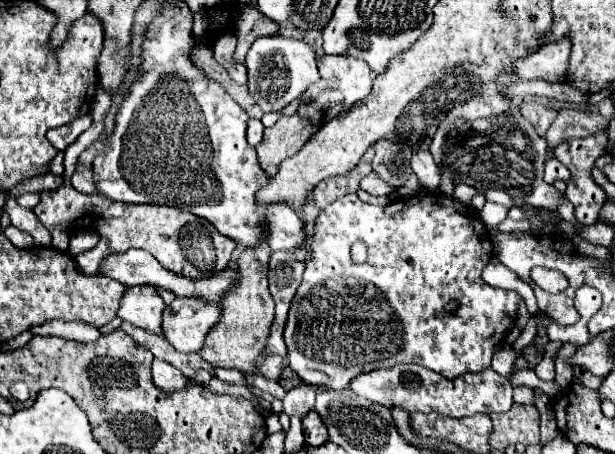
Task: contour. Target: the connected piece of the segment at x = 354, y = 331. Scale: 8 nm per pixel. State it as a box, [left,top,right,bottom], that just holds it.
[285,191,521,389]

